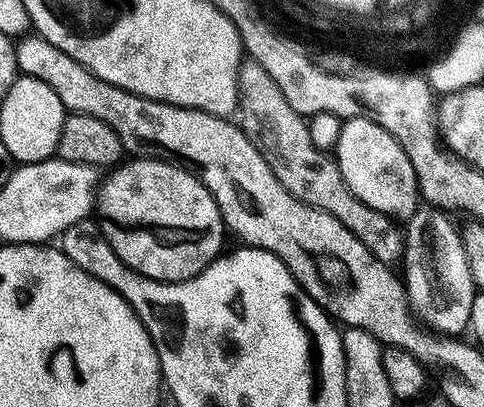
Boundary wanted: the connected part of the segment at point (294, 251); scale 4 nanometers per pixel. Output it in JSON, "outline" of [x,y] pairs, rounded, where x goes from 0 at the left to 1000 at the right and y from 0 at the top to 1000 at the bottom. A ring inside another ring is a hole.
{"outline":[[[74,84],[41,91],[33,101],[33,120],[35,172],[41,184],[97,201],[97,211],[105,211],[105,221],[122,231],[122,251],[130,251],[130,260],[145,278],[188,280],[188,290],[221,300],[221,310],[229,310],[229,319],[246,329],[246,349],[254,349],[260,376],[283,388],[353,393],[360,403],[372,403],[405,425],[444,486],[467,563],[479,577],[490,575],[504,602],[548,612],[576,631],[636,727],[698,794],[758,811],[791,850],[835,855],[882,904],[899,899],[905,909],[919,909],[928,902],[928,875],[936,875],[936,865],[961,865],[967,838],[936,826],[928,845],[911,845],[917,821],[878,813],[860,784],[849,786],[841,717],[831,693],[810,671],[810,656],[775,634],[767,614],[688,523],[655,514],[601,479],[492,302],[419,270],[295,241],[229,201],[213,201],[213,192],[188,182],[188,172],[155,152],[155,143],[130,133],[130,123],[105,113],[105,103]]]}

